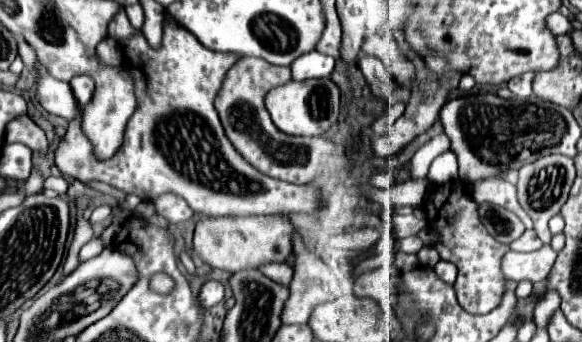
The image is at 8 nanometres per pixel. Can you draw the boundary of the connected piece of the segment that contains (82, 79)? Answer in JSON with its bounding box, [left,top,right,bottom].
[71,76,95,112]

